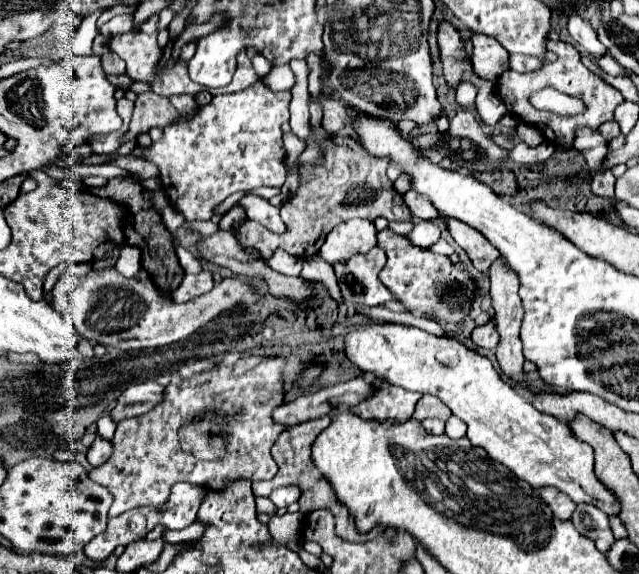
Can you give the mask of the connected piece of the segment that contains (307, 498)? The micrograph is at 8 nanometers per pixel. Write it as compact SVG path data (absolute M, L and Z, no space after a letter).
M319 417L315 421L307 421L303 425L295 425L295 427L289 427L287 431L283 431L277 439L277 443L273 445L273 459L275 463L279 465L279 471L277 475L271 479L271 481L255 481L253 483L253 493L257 497L269 497L271 491L275 491L277 487L283 487L283 485L299 485L303 489L303 495L299 499L301 503L301 513L311 513L311 511L317 511L317 509L329 509L333 515L335 515L335 532L339 537L347 539L347 541L353 541L353 543L365 543L369 539L375 539L377 535L381 535L385 531L383 525L377 525L373 527L369 533L359 533L355 529L355 523L351 521L351 513L347 511L347 507L337 499L335 491L331 489L329 481L323 477L323 473L313 465L313 459L311 459L311 445L315 443L317 435L331 423L331 417Z

